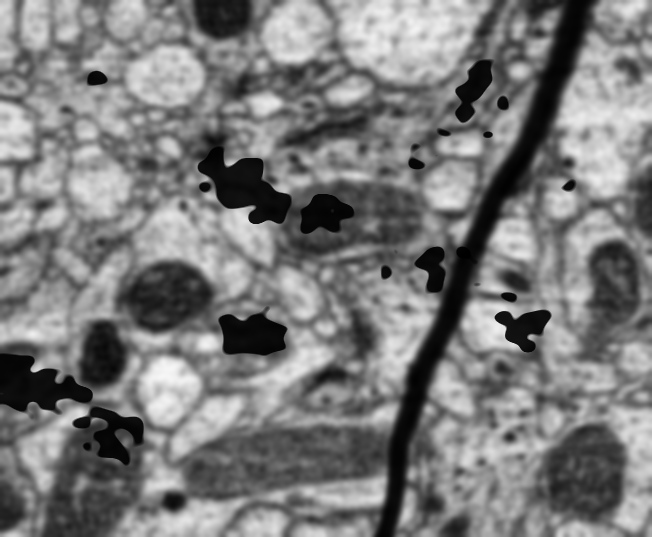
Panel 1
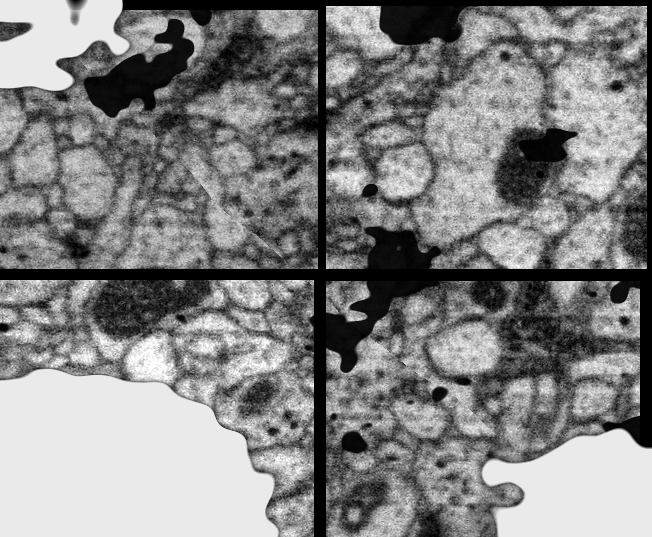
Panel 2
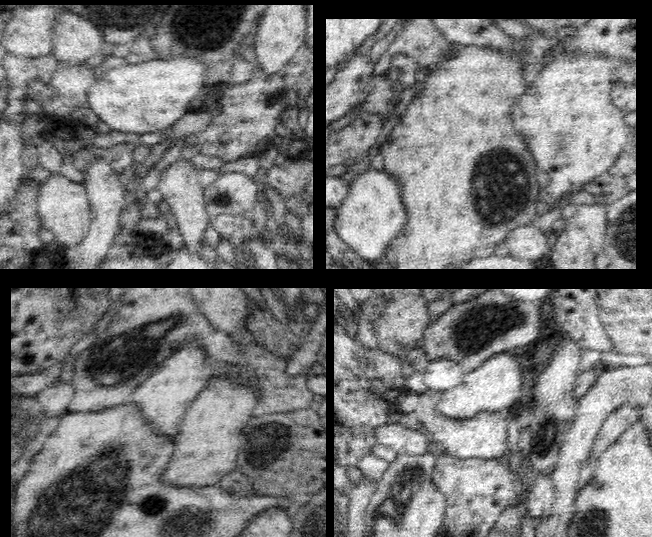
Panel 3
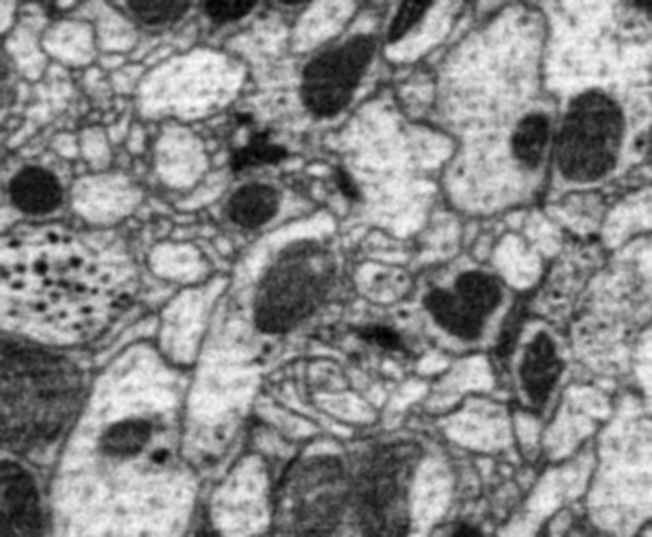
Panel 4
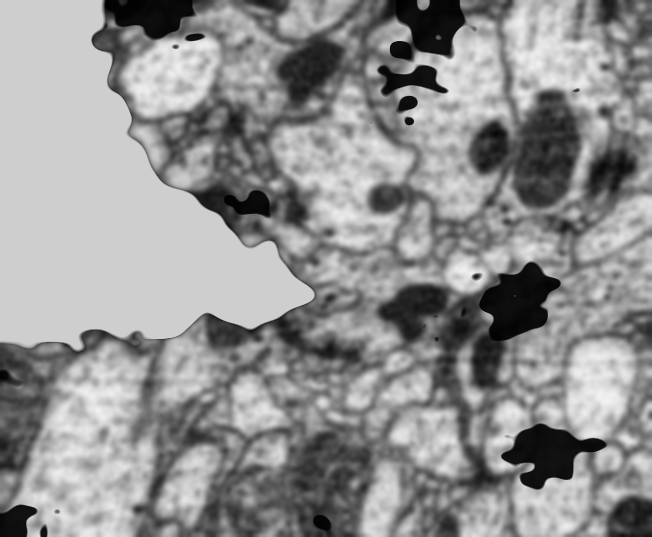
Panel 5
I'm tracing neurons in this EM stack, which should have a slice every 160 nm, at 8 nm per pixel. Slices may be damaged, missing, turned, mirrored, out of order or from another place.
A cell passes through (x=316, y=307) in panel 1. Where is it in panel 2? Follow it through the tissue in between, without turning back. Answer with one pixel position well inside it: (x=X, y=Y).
(x=248, y=288)

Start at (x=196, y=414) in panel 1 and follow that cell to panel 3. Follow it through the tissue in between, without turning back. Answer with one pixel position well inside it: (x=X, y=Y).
(x=207, y=446)

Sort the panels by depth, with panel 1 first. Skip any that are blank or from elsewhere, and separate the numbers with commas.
1, 2, 3, 4, 5

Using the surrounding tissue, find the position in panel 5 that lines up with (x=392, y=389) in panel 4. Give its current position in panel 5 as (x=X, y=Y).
(x=334, y=403)

